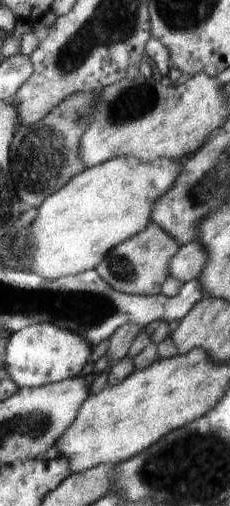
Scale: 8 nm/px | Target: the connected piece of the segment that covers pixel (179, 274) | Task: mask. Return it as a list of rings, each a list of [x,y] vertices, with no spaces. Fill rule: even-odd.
[[[199,241],[188,242],[172,258],[170,276],[182,283],[199,279],[207,263],[208,254],[204,246]]]

